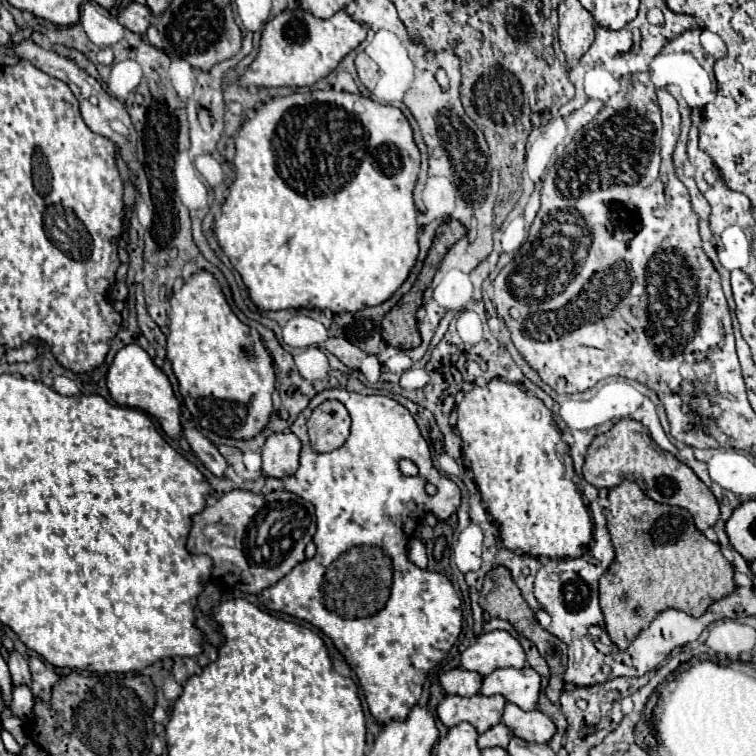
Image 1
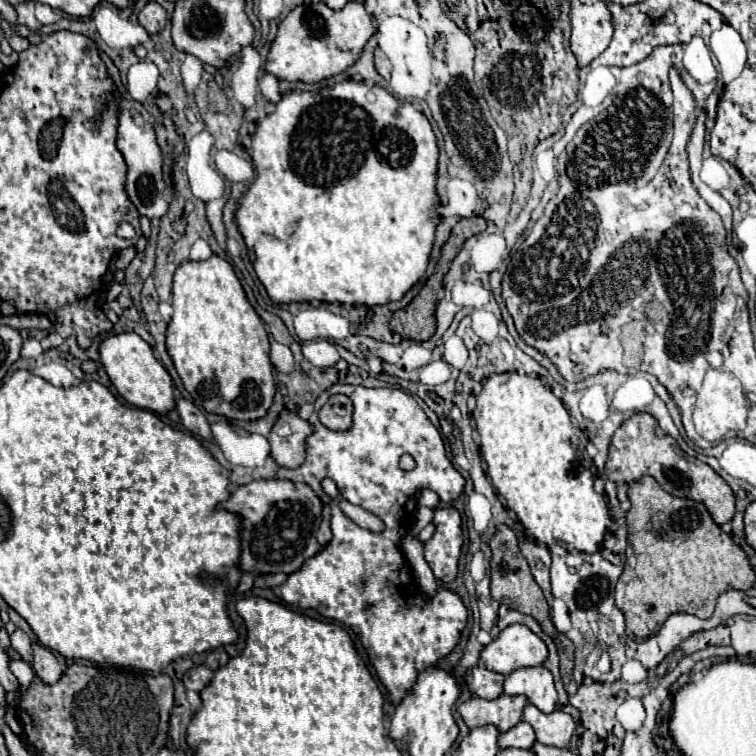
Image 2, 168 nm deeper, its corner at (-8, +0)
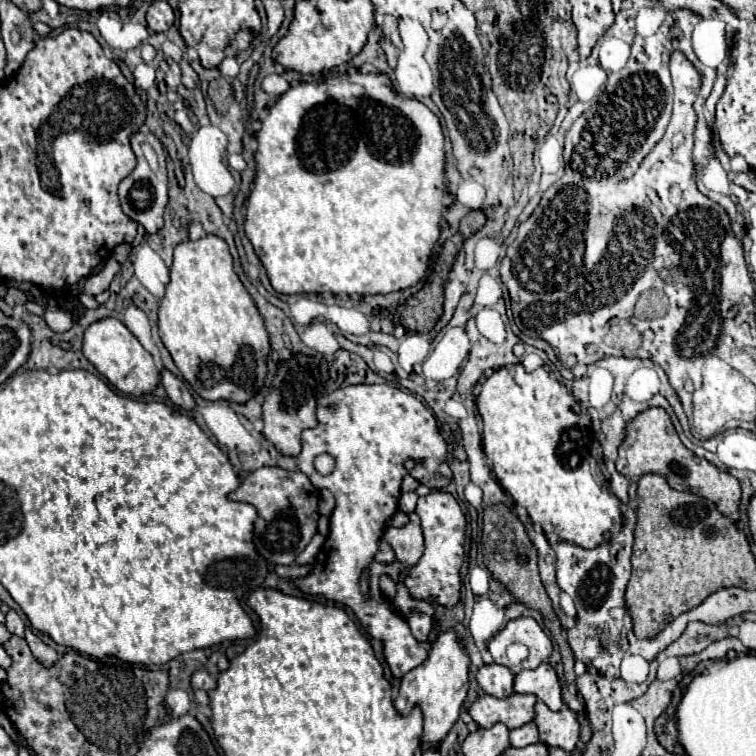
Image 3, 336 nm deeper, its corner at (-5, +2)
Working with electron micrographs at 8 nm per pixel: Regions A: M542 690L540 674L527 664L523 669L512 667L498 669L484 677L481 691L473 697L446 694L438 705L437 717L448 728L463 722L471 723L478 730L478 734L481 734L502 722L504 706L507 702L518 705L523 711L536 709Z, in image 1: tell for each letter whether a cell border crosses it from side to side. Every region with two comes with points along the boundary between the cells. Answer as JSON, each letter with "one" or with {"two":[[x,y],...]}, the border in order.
{"A":{"two":[[479,694],[490,695],[499,693],[507,701]]}}

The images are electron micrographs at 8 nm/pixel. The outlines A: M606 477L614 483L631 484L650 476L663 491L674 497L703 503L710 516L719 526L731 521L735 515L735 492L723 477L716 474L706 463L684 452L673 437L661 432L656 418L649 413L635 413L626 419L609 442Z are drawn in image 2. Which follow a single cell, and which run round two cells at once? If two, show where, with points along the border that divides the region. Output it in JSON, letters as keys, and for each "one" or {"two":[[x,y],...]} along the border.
{"A":"one"}

